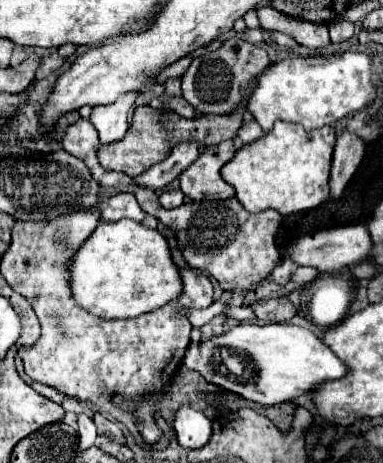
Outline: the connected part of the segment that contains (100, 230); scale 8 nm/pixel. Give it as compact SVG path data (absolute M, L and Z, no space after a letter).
M128 218L118 222L100 222L98 228L92 232L90 240L86 240L86 244L82 244L82 248L76 252L70 264L70 274L70 286L78 306L100 318L136 318L140 314L158 310L162 304L182 294L180 270L172 260L166 238L158 230L152 230Z

